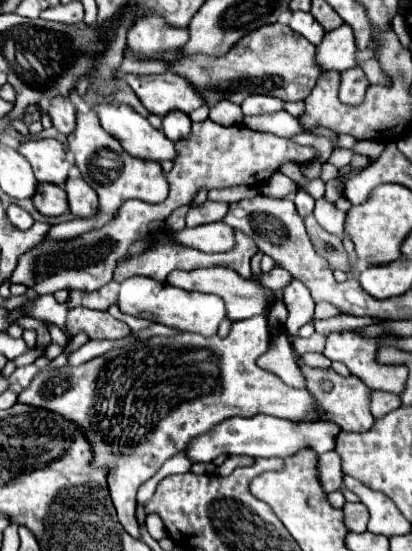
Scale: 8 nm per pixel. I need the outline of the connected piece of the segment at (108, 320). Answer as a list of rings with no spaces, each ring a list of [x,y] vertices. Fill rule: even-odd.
[[[77,307],[69,311],[67,329],[73,335],[85,331],[91,339],[123,339],[130,333],[126,323],[113,319],[107,311],[93,311],[87,307]]]

